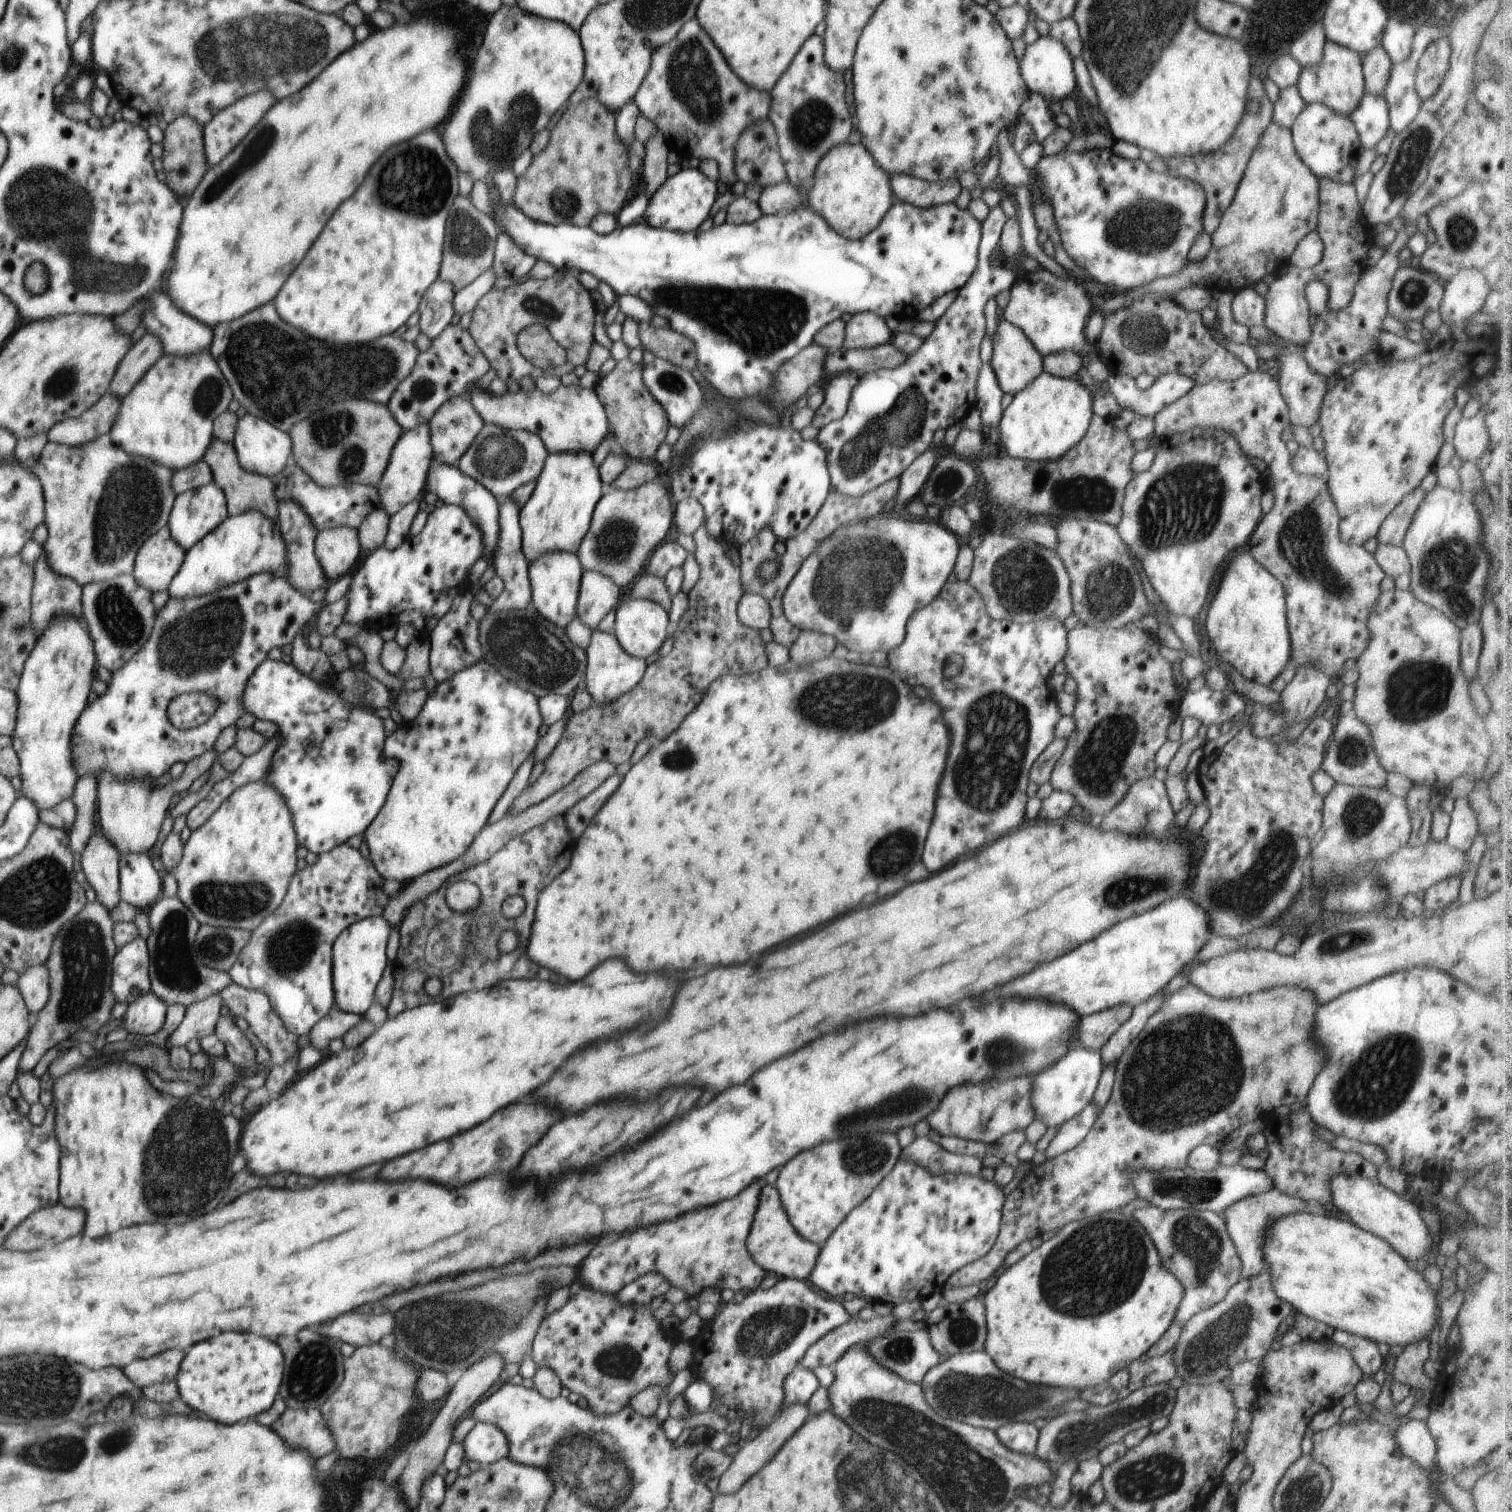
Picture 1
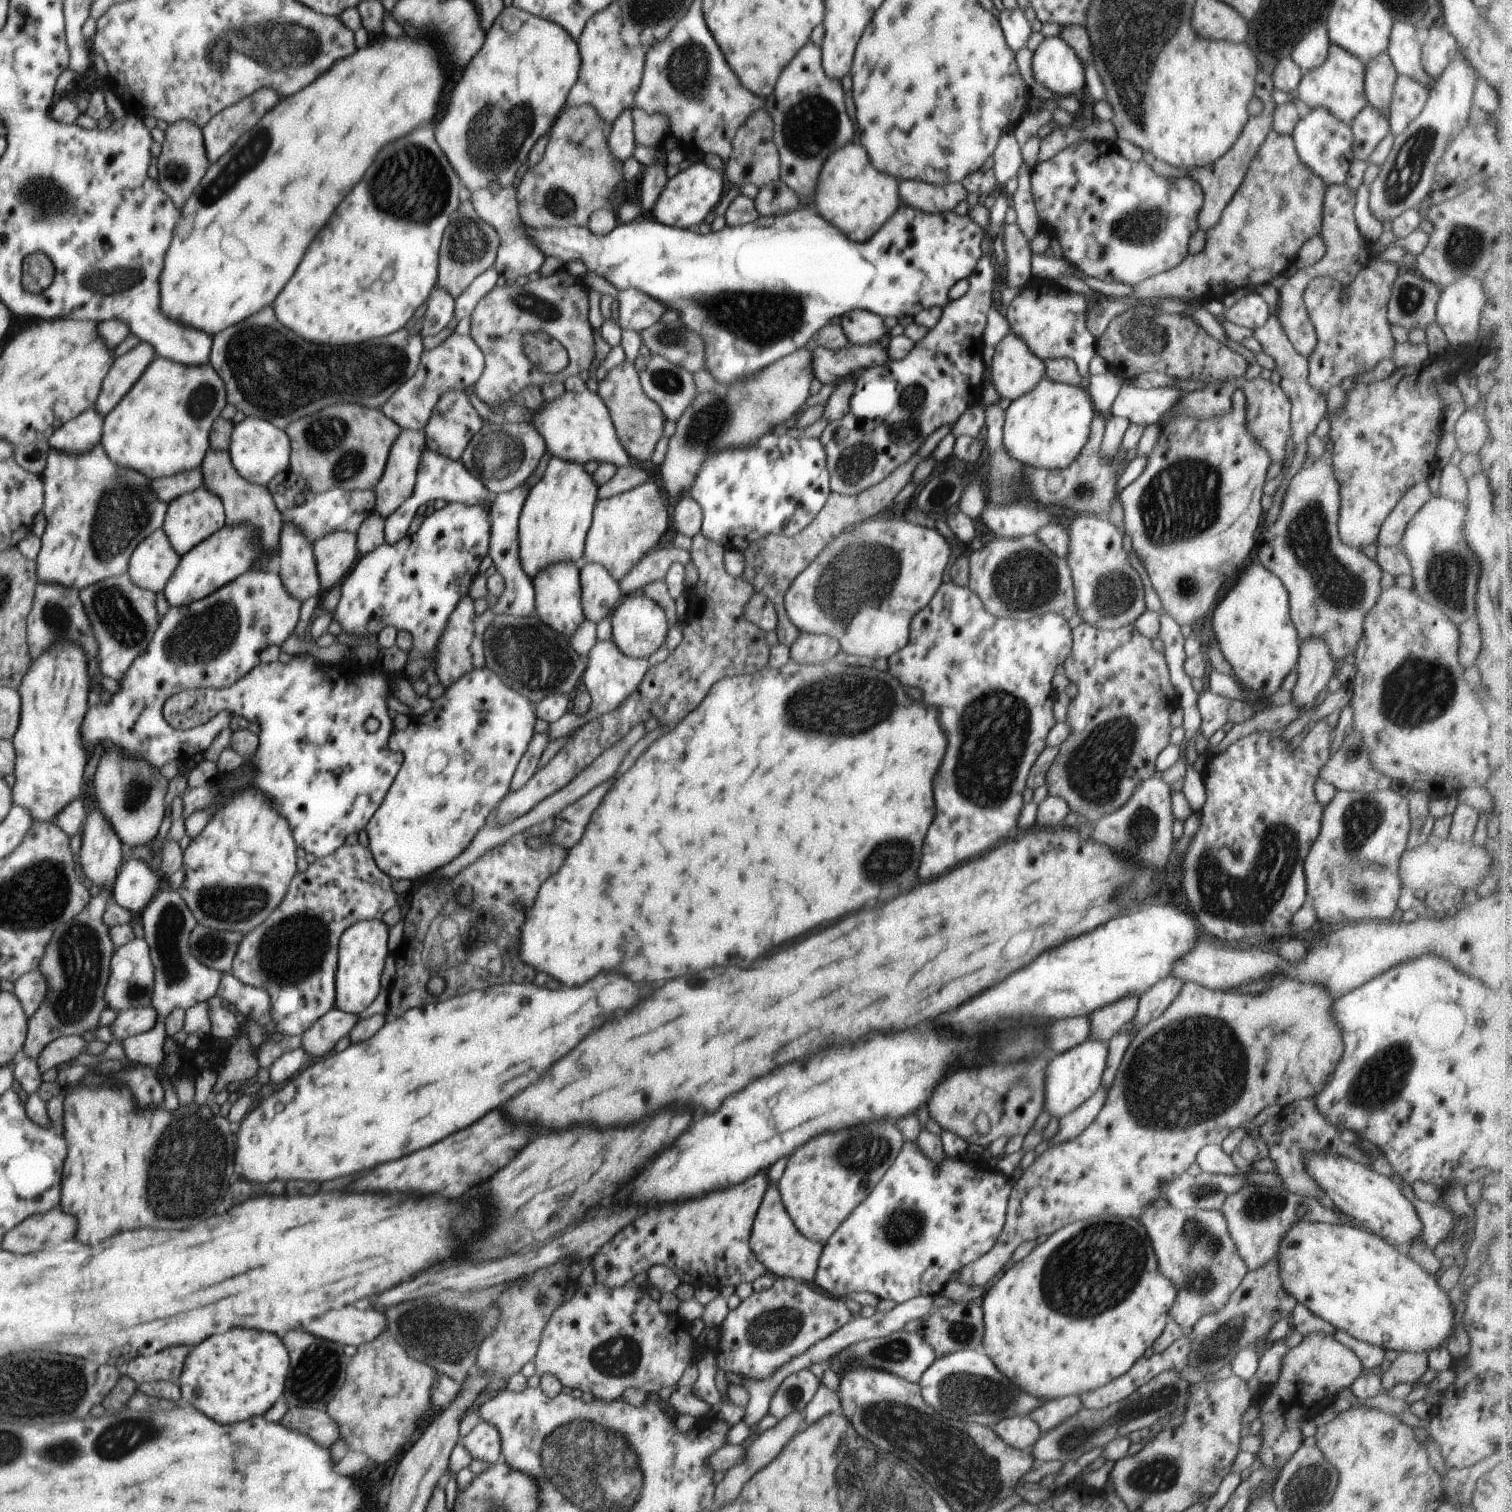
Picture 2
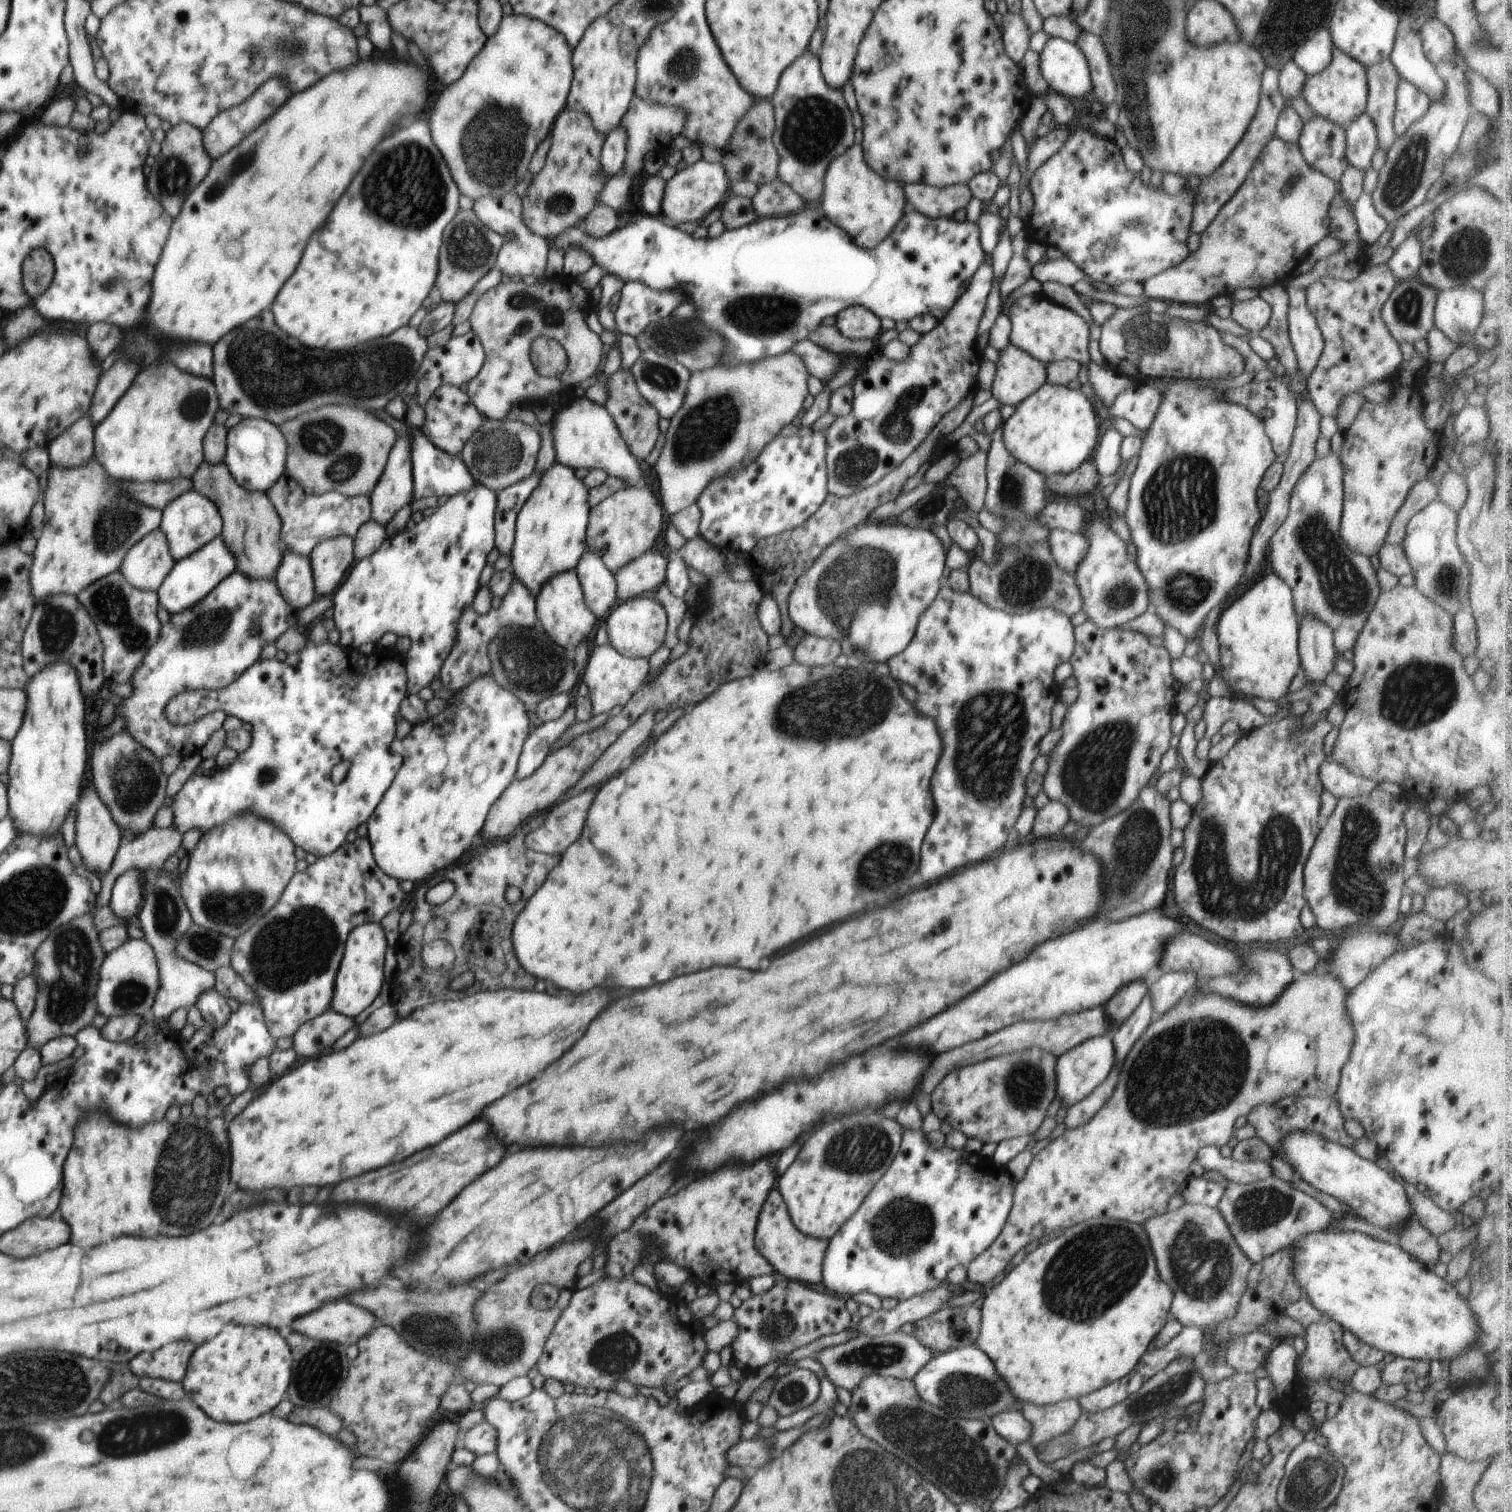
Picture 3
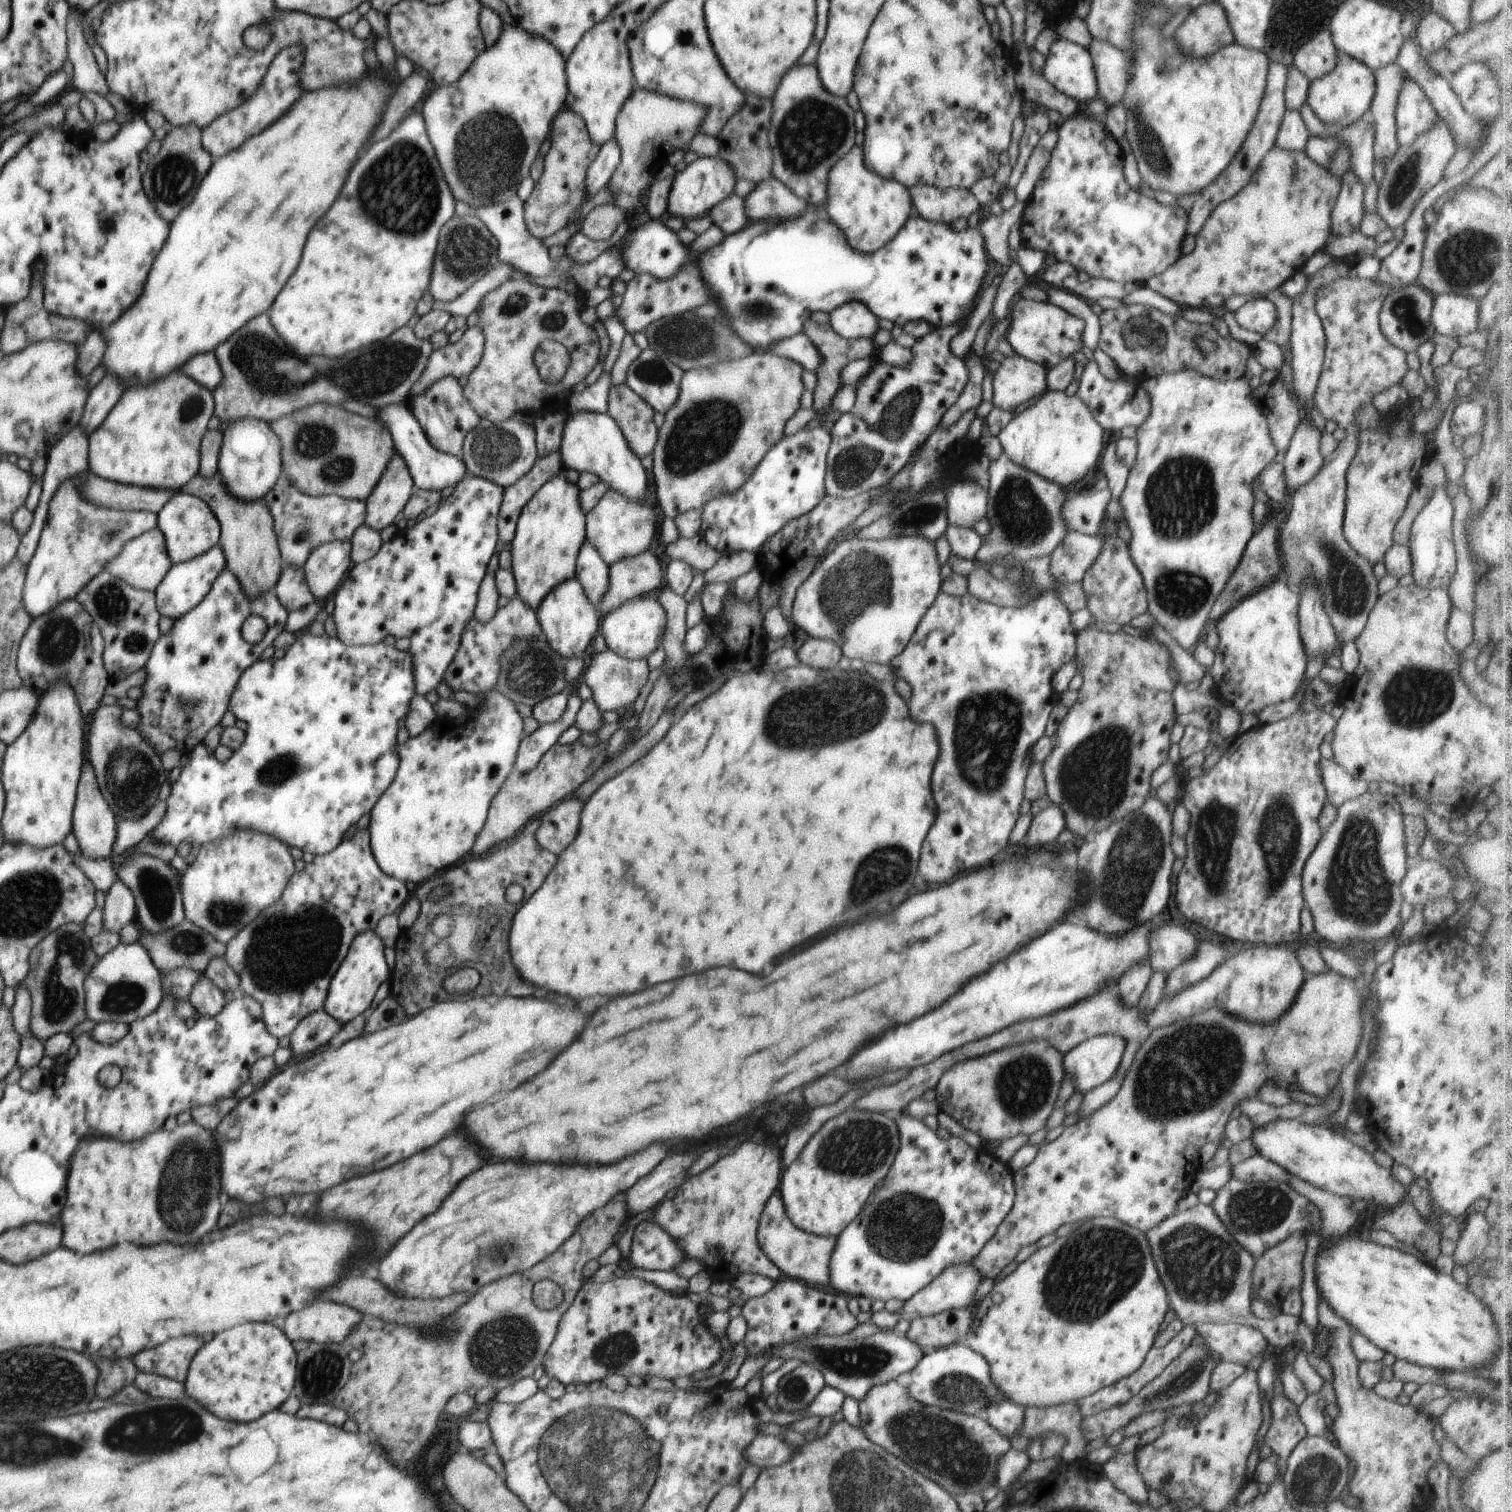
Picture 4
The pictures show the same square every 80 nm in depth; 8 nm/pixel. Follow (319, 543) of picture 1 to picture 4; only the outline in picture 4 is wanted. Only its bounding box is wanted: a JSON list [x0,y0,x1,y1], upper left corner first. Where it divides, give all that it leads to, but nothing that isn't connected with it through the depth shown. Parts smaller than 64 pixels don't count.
[302,542,352,600]

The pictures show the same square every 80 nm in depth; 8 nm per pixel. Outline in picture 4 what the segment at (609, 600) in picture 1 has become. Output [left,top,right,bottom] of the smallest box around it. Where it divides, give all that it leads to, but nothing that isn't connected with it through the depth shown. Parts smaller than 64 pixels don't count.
[575,539,609,608]

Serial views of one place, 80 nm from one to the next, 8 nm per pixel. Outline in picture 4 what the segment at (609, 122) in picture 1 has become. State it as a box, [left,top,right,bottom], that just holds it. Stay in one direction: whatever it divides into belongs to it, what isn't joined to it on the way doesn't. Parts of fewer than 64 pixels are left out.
[523,109,601,239]

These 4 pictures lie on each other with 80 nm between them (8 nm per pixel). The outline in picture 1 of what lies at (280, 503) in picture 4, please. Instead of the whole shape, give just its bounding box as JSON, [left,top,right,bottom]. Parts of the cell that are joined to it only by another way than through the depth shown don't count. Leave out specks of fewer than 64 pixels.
[271,458,381,532]

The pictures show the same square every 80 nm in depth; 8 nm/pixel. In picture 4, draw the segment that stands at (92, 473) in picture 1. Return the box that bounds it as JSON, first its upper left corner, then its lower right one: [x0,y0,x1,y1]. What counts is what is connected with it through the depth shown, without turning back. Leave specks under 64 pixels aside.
[23,476,158,620]

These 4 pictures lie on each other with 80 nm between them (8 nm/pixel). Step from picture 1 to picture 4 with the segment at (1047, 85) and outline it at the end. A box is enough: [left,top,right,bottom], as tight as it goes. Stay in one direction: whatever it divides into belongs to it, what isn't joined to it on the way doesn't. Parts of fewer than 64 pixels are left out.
[1042,39,1099,102]

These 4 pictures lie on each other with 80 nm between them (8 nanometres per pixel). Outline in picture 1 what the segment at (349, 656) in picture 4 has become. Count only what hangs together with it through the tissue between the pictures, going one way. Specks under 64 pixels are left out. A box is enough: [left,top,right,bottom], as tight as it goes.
[166,658,400,855]

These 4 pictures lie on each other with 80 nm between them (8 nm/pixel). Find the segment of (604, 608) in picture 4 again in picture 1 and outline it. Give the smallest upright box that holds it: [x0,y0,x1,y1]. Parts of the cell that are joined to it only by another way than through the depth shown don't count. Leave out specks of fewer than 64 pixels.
[640,542,688,579]

